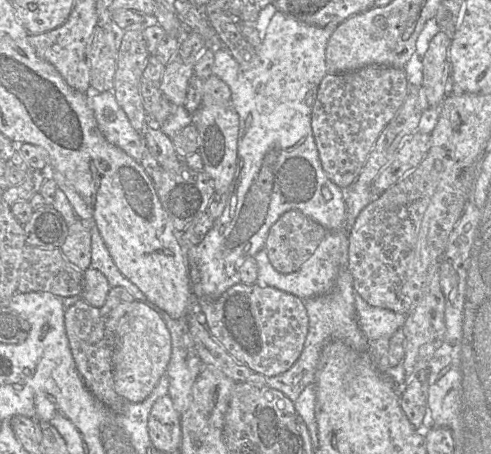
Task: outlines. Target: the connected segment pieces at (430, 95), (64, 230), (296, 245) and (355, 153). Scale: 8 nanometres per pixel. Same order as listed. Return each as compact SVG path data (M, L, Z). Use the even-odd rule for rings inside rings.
M439 30L430 40L422 58L422 83L428 107L440 107L450 91L451 64L449 47L451 38Z
M47 205L35 210L23 227L26 244L43 249L60 248L68 234L68 226L62 215Z
M299 210L284 213L270 228L264 249L272 266L280 273L297 271L315 252L330 232Z
M365 66L347 72L327 73L319 84L311 127L322 168L341 189L355 182L385 126L401 108L408 92L403 68Z

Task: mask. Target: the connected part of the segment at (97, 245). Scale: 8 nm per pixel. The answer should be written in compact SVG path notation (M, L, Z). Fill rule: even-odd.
M94 221L89 223L91 232L91 264L90 267L101 271L111 287L126 288L135 300L147 302L141 290L128 280L114 263Z

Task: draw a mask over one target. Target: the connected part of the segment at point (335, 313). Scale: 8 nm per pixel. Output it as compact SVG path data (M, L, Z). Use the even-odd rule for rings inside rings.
M345 268L338 275L331 291L304 300L309 324L302 352L296 362L287 371L277 376L267 377L267 386L279 390L295 402L304 388L315 381L322 352L331 341L343 342L361 353L369 352L370 341L360 330L357 322L355 294L351 274L348 268Z

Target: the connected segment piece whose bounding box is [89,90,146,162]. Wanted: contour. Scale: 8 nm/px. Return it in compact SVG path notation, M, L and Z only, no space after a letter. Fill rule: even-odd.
M91 91L89 105L107 141L140 162L146 150L144 137L133 128L113 91Z

